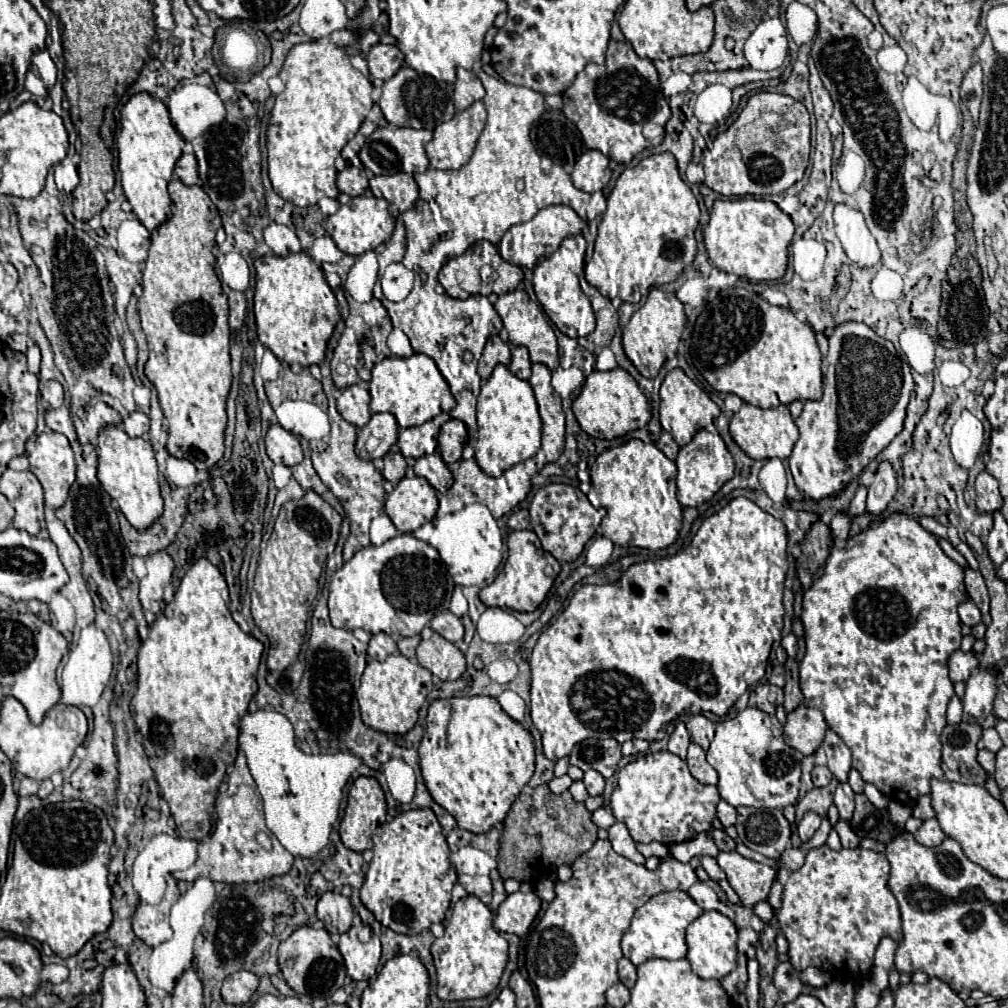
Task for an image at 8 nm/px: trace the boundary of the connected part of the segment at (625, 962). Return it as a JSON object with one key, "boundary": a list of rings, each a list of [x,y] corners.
{"boundary":[[[622,957],[622,959],[618,961],[618,975],[620,975],[620,981],[622,981],[628,989],[634,987],[634,983],[636,983],[636,967],[632,965],[630,959]]]}

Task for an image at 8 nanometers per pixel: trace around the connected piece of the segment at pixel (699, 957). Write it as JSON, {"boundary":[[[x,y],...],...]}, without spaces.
{"boundary":[[[704,911],[686,929],[686,943],[688,943],[686,959],[690,961],[692,971],[700,979],[718,979],[718,981],[728,973],[732,973],[736,969],[736,957],[738,957],[736,939],[738,939],[736,925],[728,917],[720,915],[718,911]]]}

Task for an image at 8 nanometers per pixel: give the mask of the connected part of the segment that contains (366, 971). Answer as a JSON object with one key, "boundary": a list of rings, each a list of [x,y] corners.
{"boundary":[[[350,929],[340,935],[338,949],[344,957],[346,971],[354,981],[368,981],[376,975],[376,967],[380,963],[380,939],[376,935],[364,943],[358,939],[358,931]]]}

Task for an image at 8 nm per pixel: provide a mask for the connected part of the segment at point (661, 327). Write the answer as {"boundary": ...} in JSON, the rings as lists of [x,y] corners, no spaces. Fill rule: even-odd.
{"boundary":[[[654,287],[648,293],[646,303],[632,315],[630,323],[622,333],[622,345],[626,351],[626,357],[634,363],[634,367],[644,377],[656,377],[662,363],[676,355],[678,343],[684,331],[684,323],[686,323],[686,313],[684,313],[682,301],[674,293]]]}

